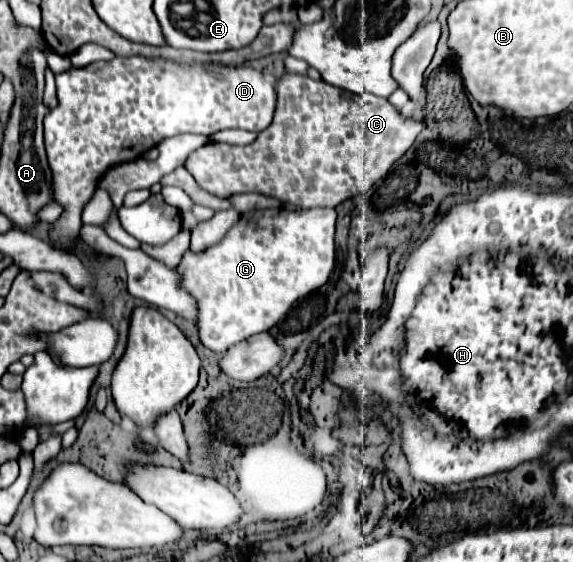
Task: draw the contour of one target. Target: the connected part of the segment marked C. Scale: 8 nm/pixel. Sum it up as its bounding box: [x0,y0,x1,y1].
[183,72,423,208]

